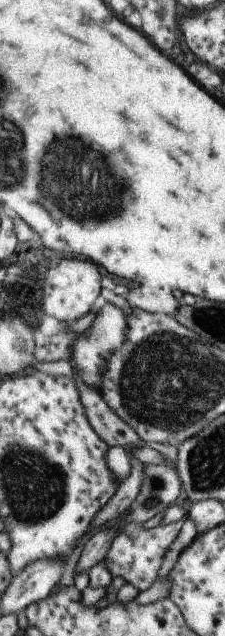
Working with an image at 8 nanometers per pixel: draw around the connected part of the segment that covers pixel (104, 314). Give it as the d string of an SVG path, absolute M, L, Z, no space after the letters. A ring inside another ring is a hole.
M99 301L94 308L97 315L91 325L83 333L78 334L78 340L72 344L69 363L75 376L79 376L88 388L98 391L98 383L106 368L106 357L113 350L118 350L126 338L126 317L119 308L106 301Z

